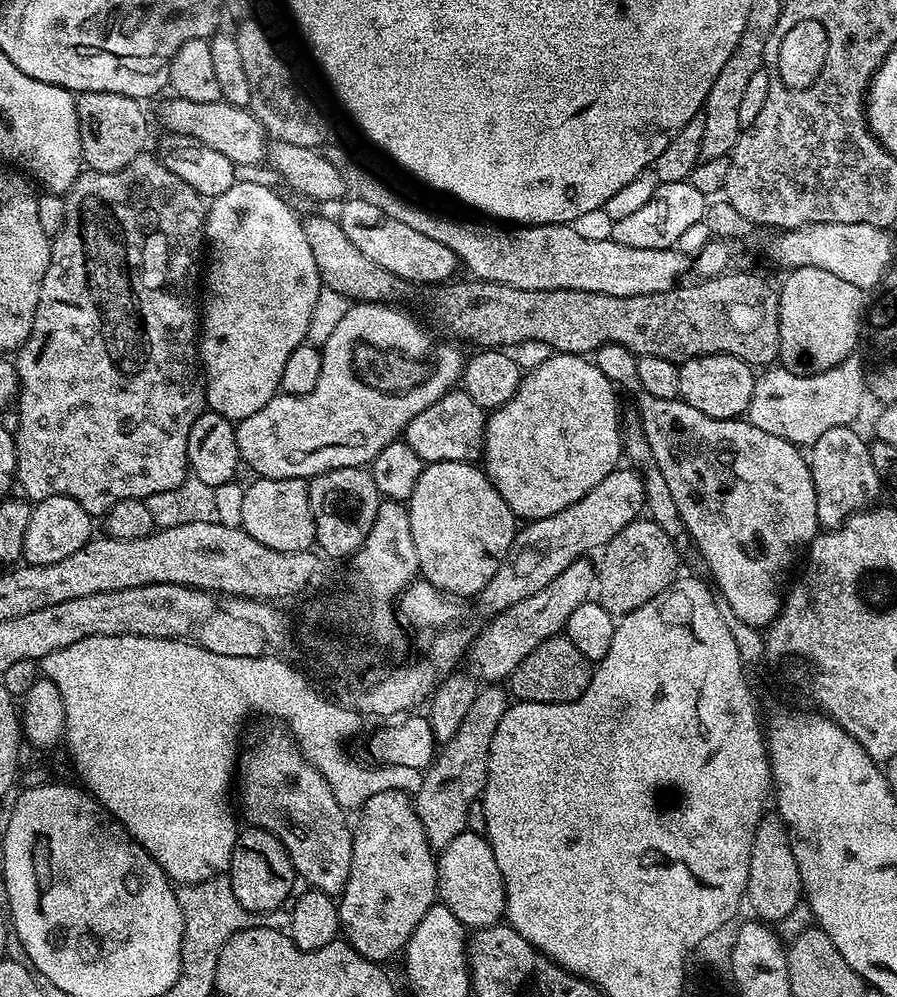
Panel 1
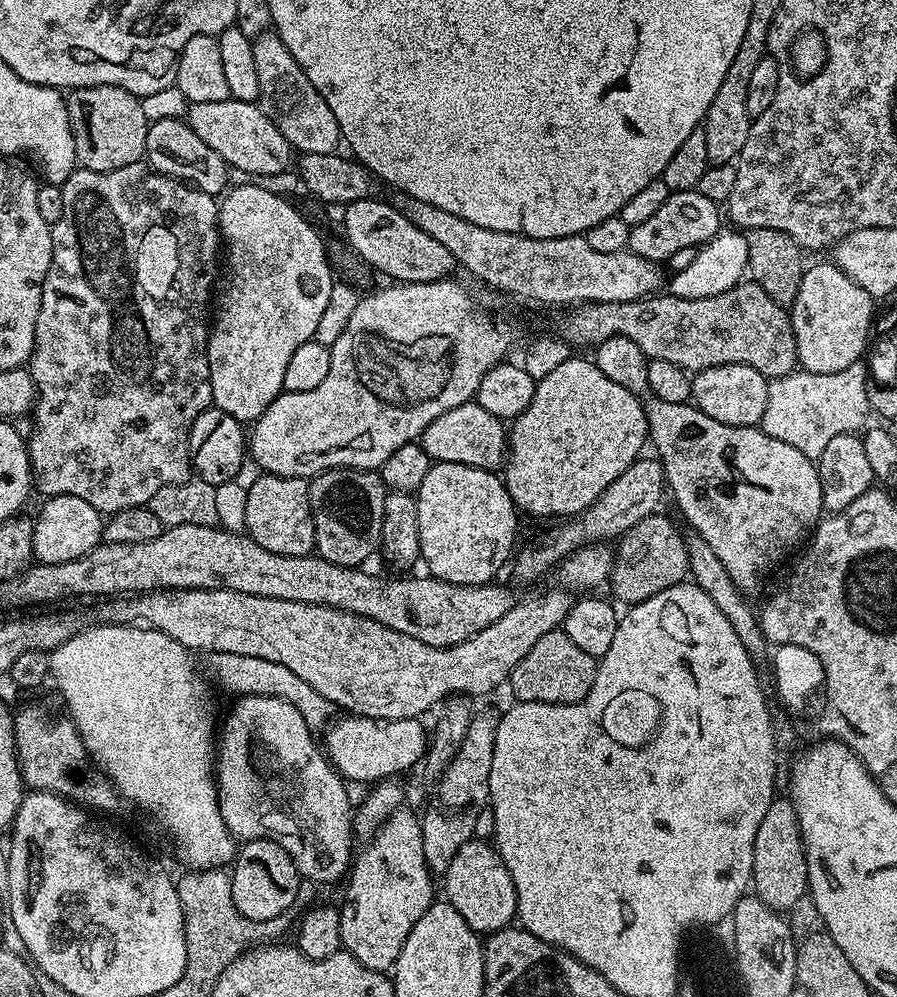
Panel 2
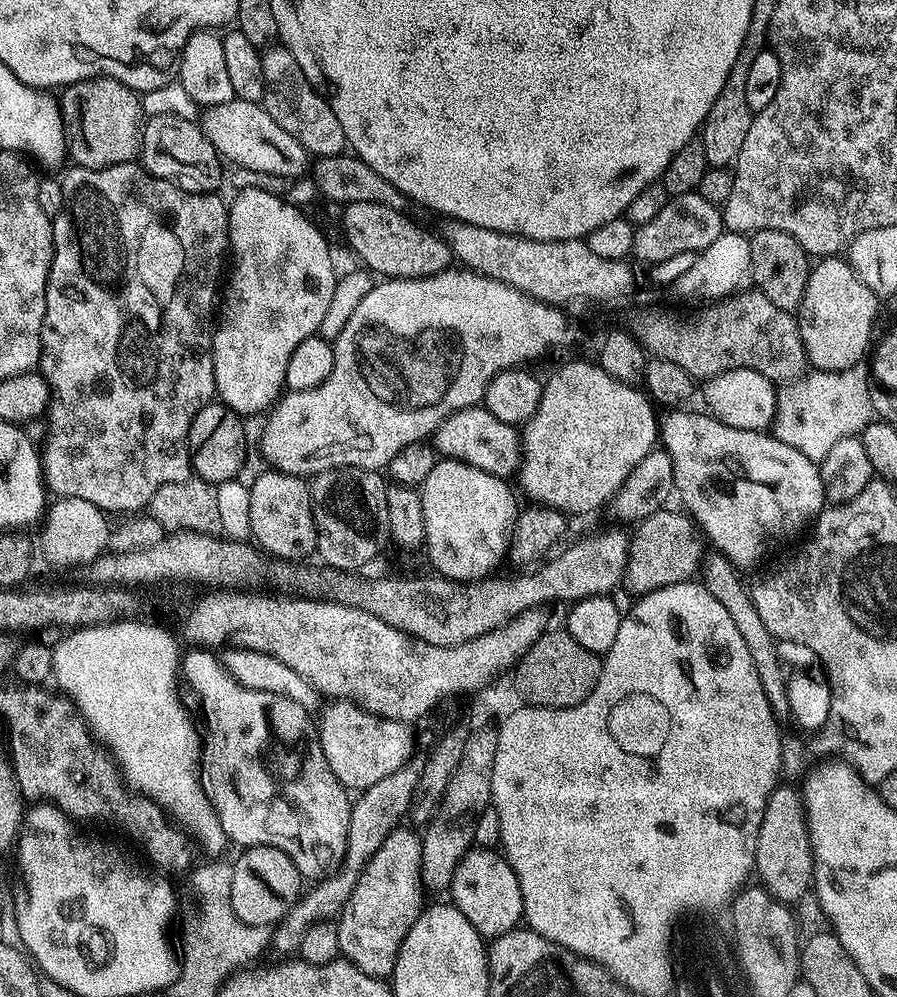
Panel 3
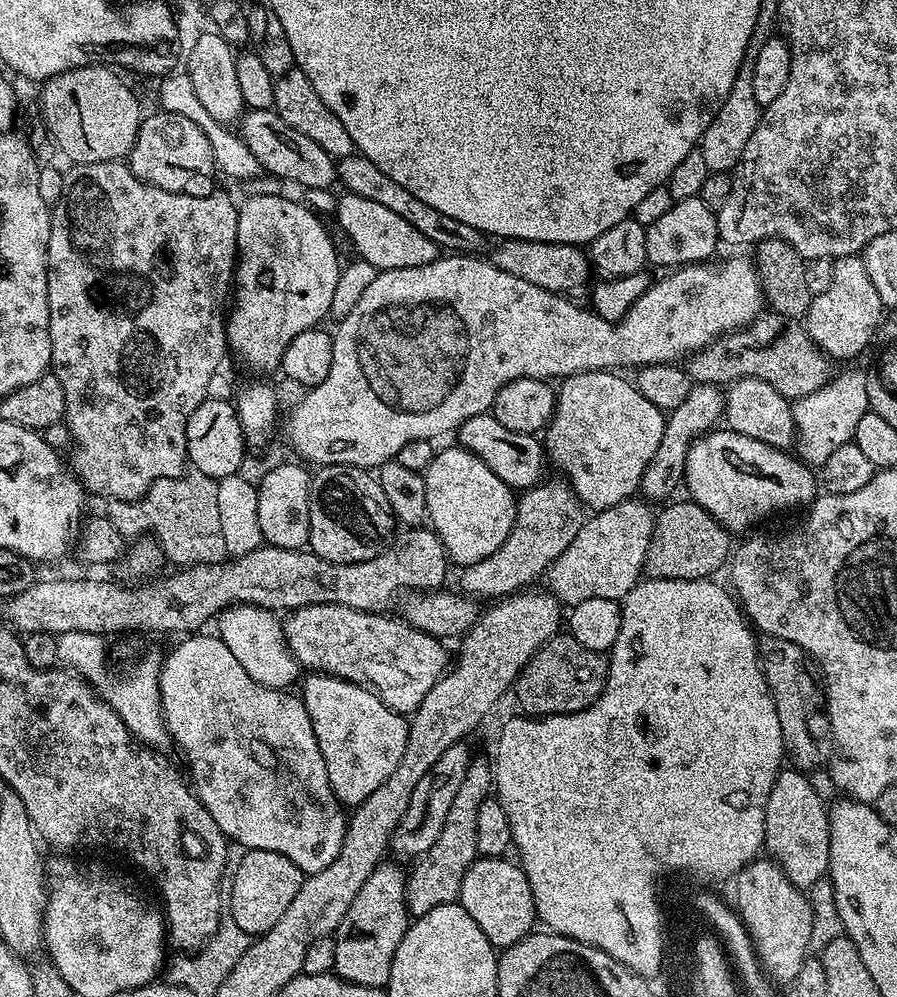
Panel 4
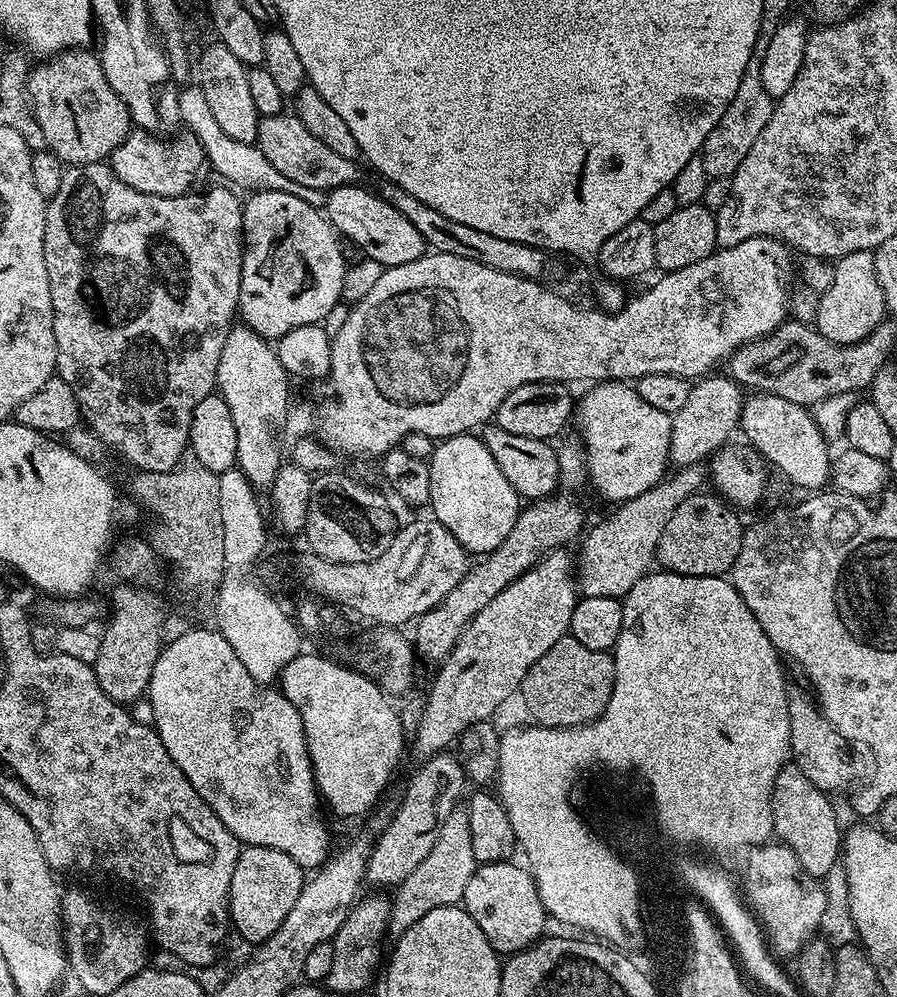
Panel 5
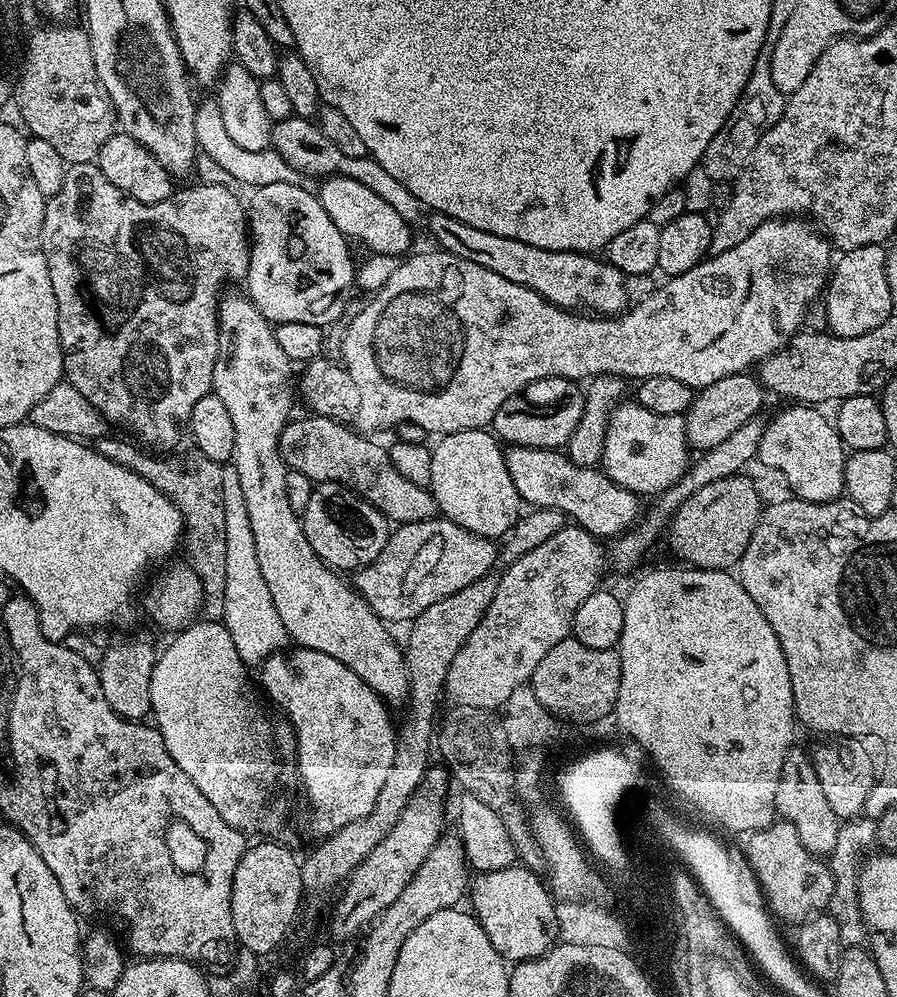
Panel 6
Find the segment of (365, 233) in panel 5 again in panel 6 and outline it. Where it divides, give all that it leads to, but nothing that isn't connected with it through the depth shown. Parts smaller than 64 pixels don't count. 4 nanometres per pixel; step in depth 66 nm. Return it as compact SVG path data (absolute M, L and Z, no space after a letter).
M335 174L321 179L319 184L318 197L321 206L344 237L353 241L361 240L369 248L367 251L372 254L386 254L400 258L409 251L407 248L412 244L413 225L407 224L402 214L398 214L398 210L390 206L390 202L382 202L382 198L374 194L374 190L362 186L362 182L354 182L354 178Z

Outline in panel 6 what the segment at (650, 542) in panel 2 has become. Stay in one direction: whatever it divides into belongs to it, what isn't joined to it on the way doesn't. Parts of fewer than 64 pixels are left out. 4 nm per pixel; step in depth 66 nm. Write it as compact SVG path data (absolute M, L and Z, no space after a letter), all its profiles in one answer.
M748 474L718 478L718 482L694 490L694 494L682 502L666 529L666 540L668 536L673 554L680 559L677 561L685 565L715 572L732 570L739 565L742 554L746 554L750 534L754 534L761 511L760 492Z

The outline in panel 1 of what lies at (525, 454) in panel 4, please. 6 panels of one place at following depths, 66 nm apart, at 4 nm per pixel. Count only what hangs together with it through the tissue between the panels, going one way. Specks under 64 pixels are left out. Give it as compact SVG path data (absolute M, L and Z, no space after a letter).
M463 390L447 393L434 406L430 406L415 416L404 429L403 439L422 458L425 465L434 462L462 462L471 464L479 461L484 455L484 432L486 412Z

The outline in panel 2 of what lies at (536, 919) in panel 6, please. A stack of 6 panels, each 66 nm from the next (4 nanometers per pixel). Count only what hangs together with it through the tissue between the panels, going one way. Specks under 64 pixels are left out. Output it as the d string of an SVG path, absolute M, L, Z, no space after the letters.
M475 838L467 840L466 843L458 850L458 854L454 854L454 858L450 862L450 866L442 874L442 880L444 880L444 892L448 895L445 896L447 903L452 904L454 906L454 910L458 910L458 914L462 914L462 918L466 918L466 922L474 931L476 931L476 933L491 934L509 927L509 925L516 920L516 891L514 890L514 878L510 878L510 870L506 870L506 866L502 862L499 852L496 851L495 847L493 847L491 843Z

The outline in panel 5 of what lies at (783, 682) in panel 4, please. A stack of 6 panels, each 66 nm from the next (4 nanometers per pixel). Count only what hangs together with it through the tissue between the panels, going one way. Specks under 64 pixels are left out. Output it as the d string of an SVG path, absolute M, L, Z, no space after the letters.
M792 690L788 694L790 724L790 746L788 751L791 763L796 764L798 770L802 770L802 774L806 774L806 778L810 778L810 782L814 782L814 786L818 786L818 790L829 794L843 793L845 790L851 789L853 787L851 784L856 780L856 764L852 761L851 750L848 749L851 748L849 741L845 740L842 734L838 734L838 730L834 730L834 726L830 726L830 722L824 717L824 713L820 711L815 699L807 691L805 692Z

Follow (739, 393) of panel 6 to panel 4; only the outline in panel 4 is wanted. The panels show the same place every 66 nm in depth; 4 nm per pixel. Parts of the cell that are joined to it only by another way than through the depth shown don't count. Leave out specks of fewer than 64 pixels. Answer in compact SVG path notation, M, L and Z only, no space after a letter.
M695 383L689 394L686 396L682 405L678 409L669 413L667 417L662 442L654 454L654 458L646 466L644 477L640 483L640 492L643 499L648 502L657 502L656 500L667 501L672 491L681 487L684 479L684 467L686 458L693 440L700 436L705 436L708 432L713 431L720 422L724 412L724 395L723 391L714 384L697 384Z

